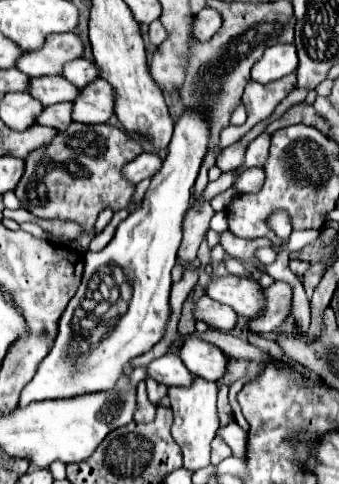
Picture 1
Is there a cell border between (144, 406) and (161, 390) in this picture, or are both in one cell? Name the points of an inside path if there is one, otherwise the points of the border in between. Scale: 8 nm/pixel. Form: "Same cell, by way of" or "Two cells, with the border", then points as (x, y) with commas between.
Two cells, with the border (146, 380), (149, 401), (154, 406), (157, 407)

